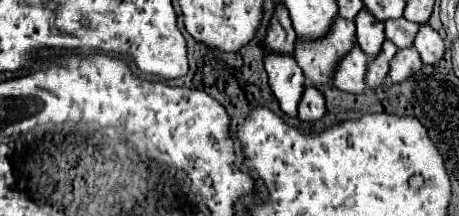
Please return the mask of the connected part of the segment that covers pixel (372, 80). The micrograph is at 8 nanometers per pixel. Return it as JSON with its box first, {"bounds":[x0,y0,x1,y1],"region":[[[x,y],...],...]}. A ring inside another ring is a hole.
{"bounds":[365,39,397,87],"region":[[[385,39],[379,55],[369,59],[367,73],[365,73],[365,85],[367,87],[381,87],[383,85],[383,79],[385,79],[385,75],[389,71],[389,63],[391,63],[395,53],[397,53],[397,47],[391,41]]]}

